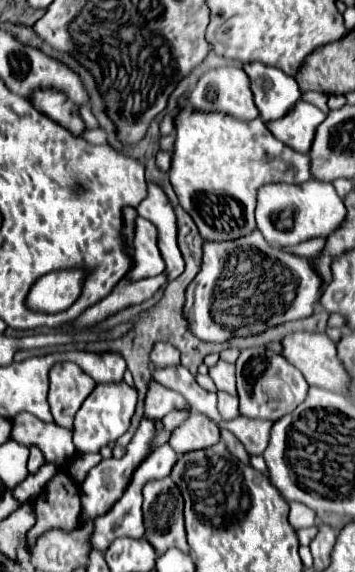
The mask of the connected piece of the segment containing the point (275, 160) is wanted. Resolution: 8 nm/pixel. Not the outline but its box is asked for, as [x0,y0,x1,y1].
[170,106,308,242]

